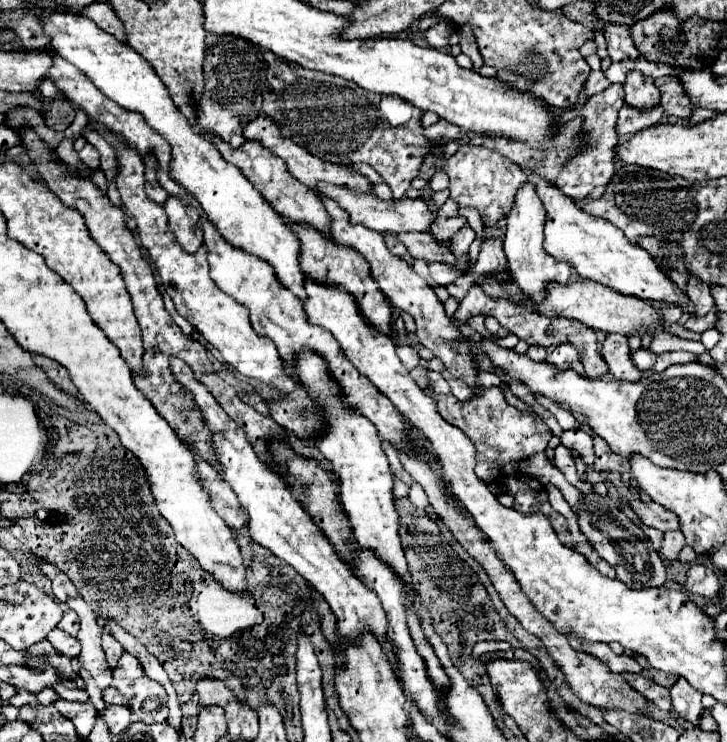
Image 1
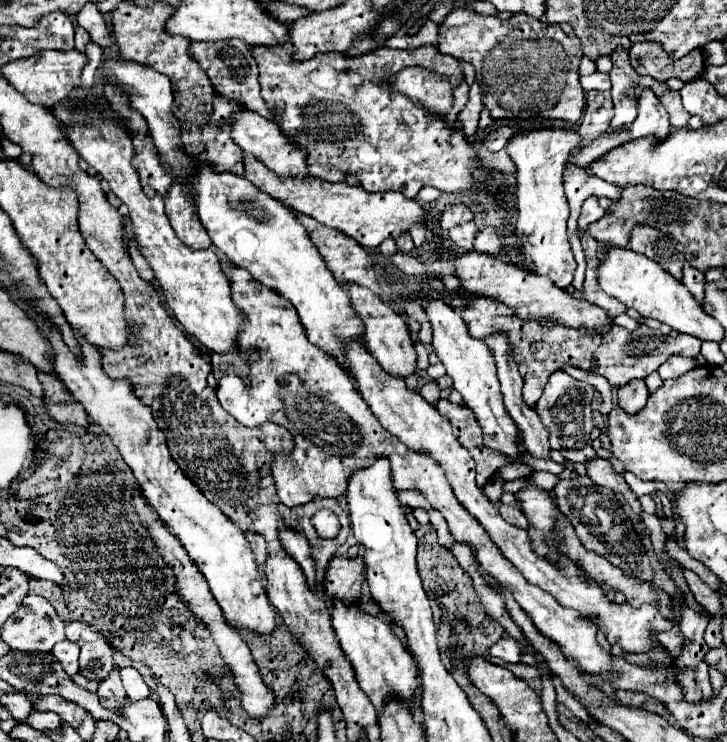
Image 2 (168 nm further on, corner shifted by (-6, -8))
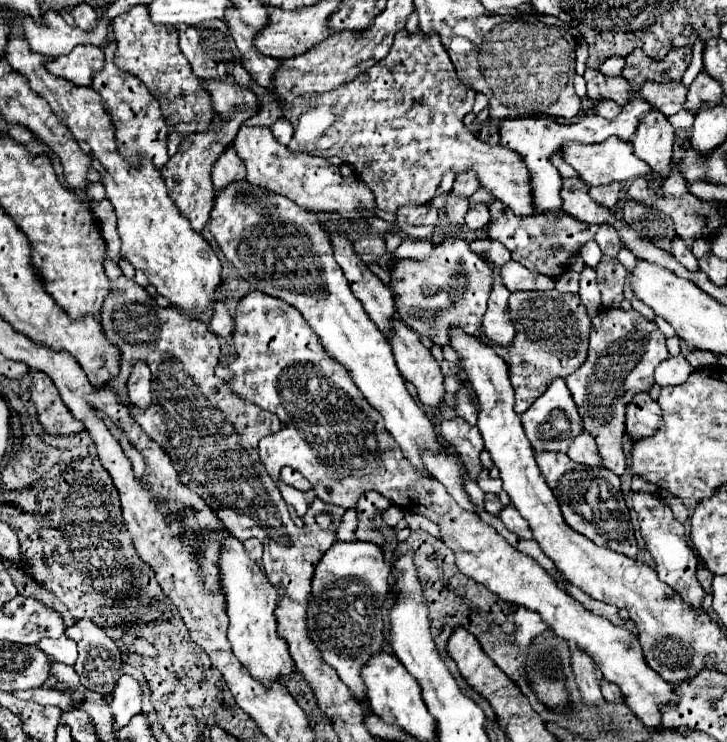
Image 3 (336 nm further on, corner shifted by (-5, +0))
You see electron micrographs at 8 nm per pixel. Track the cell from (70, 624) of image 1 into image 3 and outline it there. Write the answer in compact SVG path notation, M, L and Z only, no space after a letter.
M88 619L76 621L72 627L68 627L66 637L76 641L76 645L78 645L78 661L76 661L74 671L78 673L80 683L90 691L100 693L102 697L110 695L122 675L122 657L120 657L120 649L114 645L114 641L108 639L106 633Z

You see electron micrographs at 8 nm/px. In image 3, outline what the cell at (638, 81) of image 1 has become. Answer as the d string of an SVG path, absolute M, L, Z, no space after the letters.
M652 109L642 117L630 143L634 145L634 155L646 161L652 169L648 175L644 175L644 179L648 179L648 185L652 185L658 195L662 195L660 183L664 183L664 179L668 179L672 173L674 127L668 123L666 115Z

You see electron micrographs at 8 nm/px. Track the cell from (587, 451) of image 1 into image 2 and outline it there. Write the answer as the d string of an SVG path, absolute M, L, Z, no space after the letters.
M555 371L549 377L549 383L545 385L545 391L541 399L537 401L537 415L541 417L543 425L549 429L549 441L551 447L557 451L569 451L569 449L581 449L583 461L589 463L589 459L595 459L595 451L591 447L589 433L593 429L591 421L591 401L593 401L595 389L583 381L573 379L565 371Z

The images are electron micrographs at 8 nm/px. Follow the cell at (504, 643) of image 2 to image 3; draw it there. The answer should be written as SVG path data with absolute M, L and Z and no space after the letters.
M516 607L516 611L514 611L514 623L516 623L514 637L516 637L516 645L520 649L530 647L532 645L532 639L536 635L540 635L542 631L546 631L546 627L548 627L540 619L538 613L532 613L532 611L524 609L524 607Z

